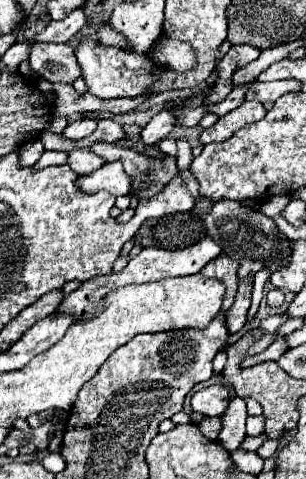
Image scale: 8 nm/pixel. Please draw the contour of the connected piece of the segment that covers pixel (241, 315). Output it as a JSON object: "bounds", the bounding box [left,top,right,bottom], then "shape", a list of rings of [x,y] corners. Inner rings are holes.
{"bounds":[226,273,254,333],"shape":[[[250,273],[246,279],[238,283],[238,293],[234,305],[226,311],[226,325],[230,333],[236,333],[244,327],[246,323],[246,313],[250,307],[250,295],[252,295],[252,285],[254,285],[254,273]]]}

